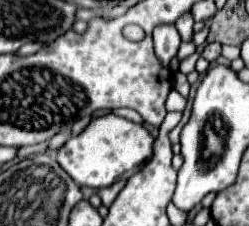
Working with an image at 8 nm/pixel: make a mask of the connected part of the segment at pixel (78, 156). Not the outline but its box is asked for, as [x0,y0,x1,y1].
[57,114,155,188]

